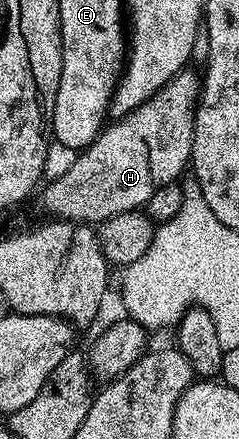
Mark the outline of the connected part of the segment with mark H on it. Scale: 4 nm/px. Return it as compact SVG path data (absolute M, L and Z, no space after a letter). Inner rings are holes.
M192 69L182 70L165 87L158 89L158 93L150 97L150 101L138 105L138 109L134 109L129 115L112 121L116 123L109 122L99 137L77 154L74 165L70 165L70 173L43 184L44 211L48 214L45 216L69 223L99 225L118 213L143 208L158 189L177 182L191 162L196 105L200 101L201 90L201 76L197 72L195 75Z

